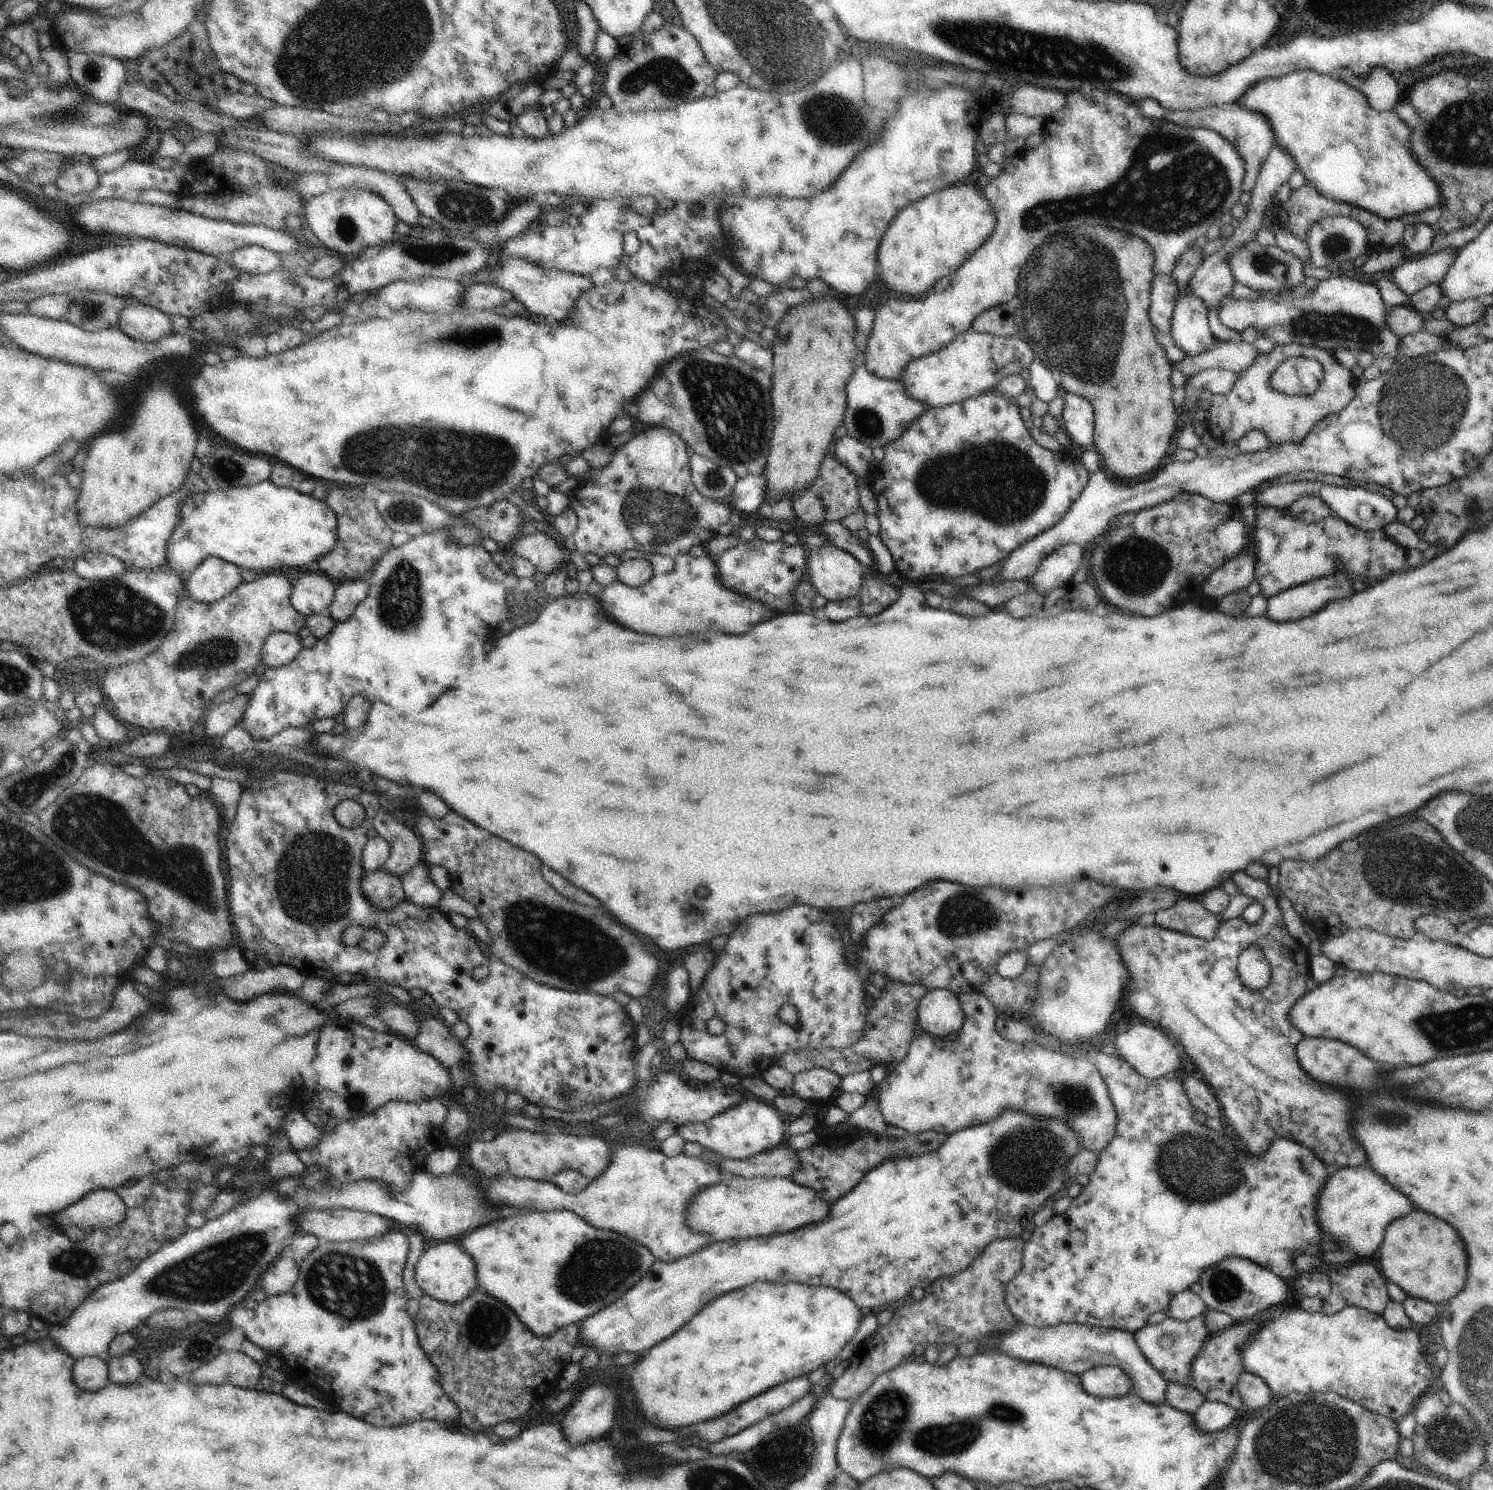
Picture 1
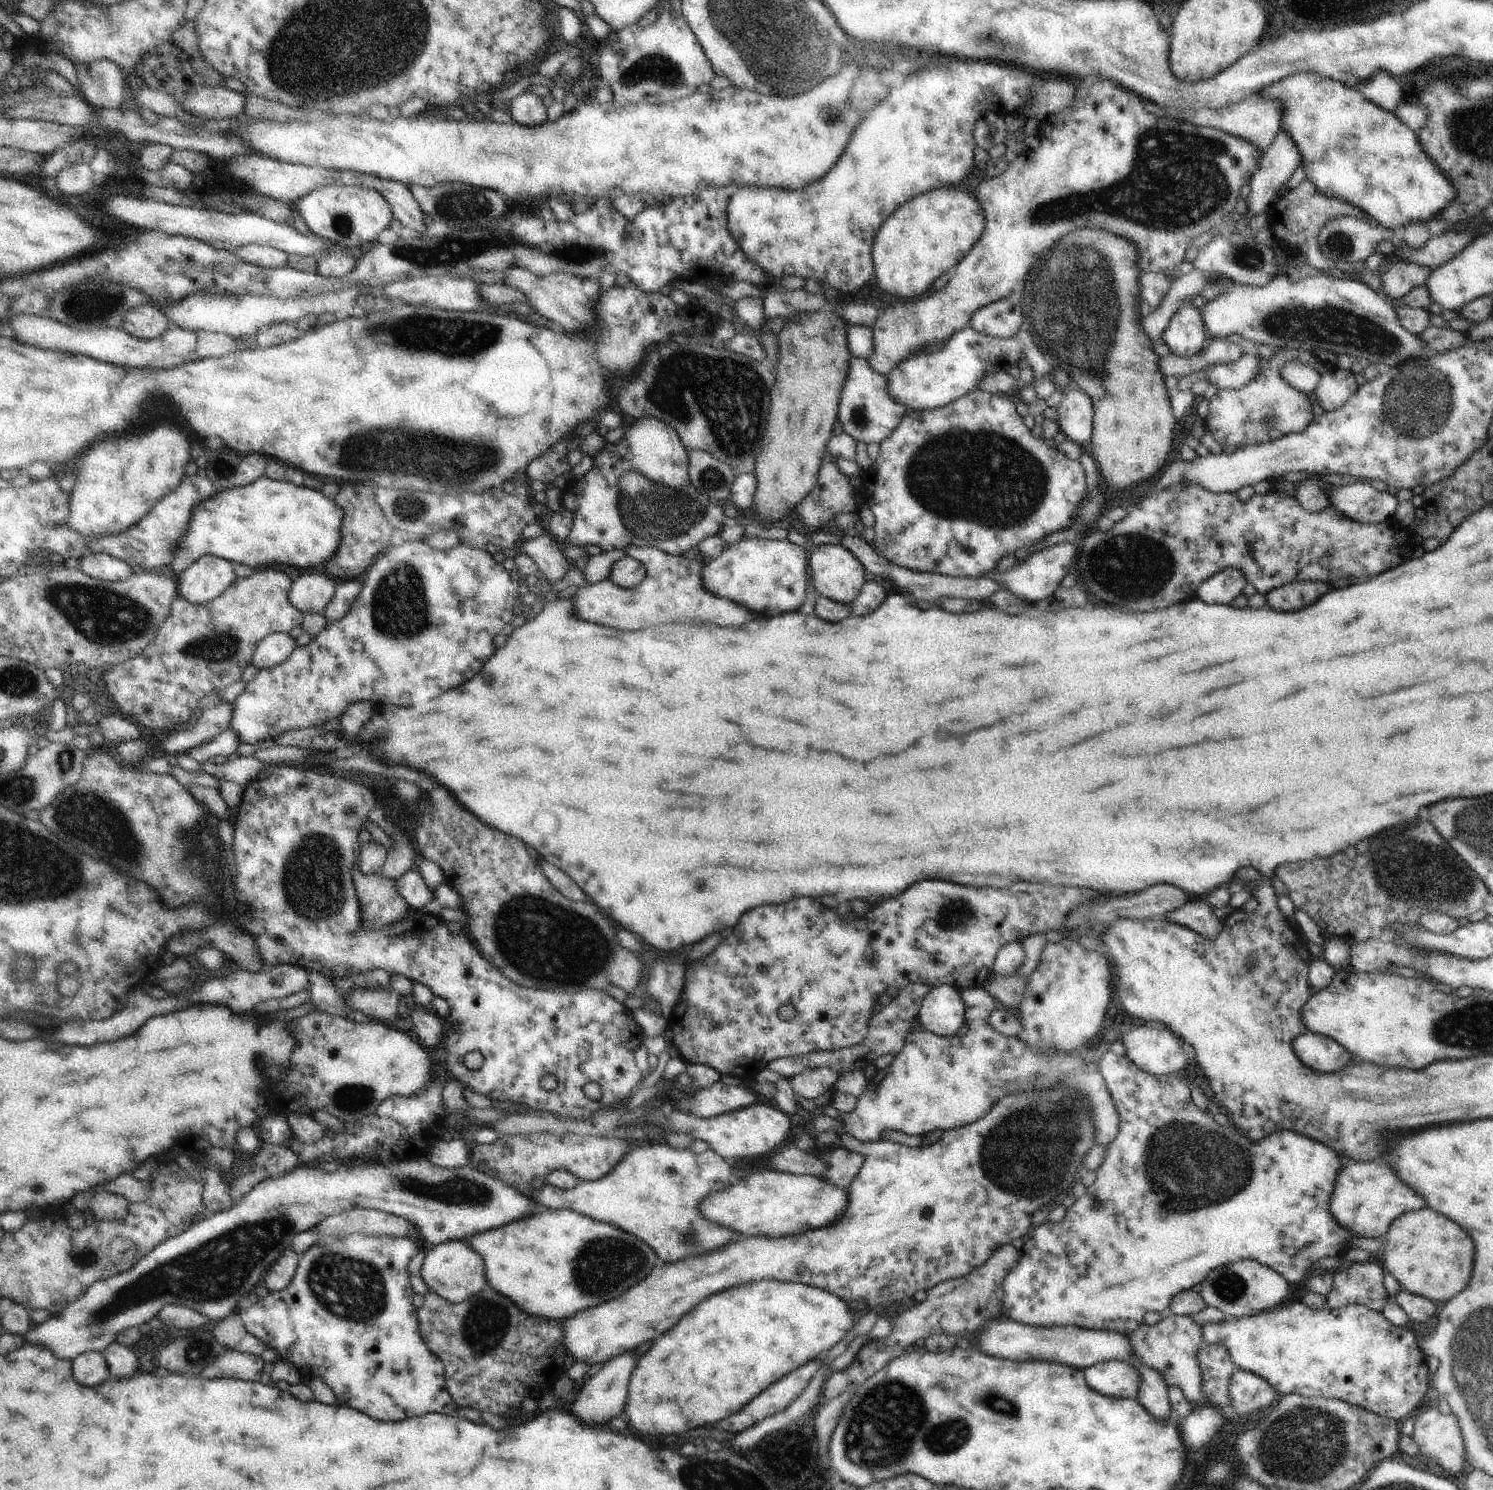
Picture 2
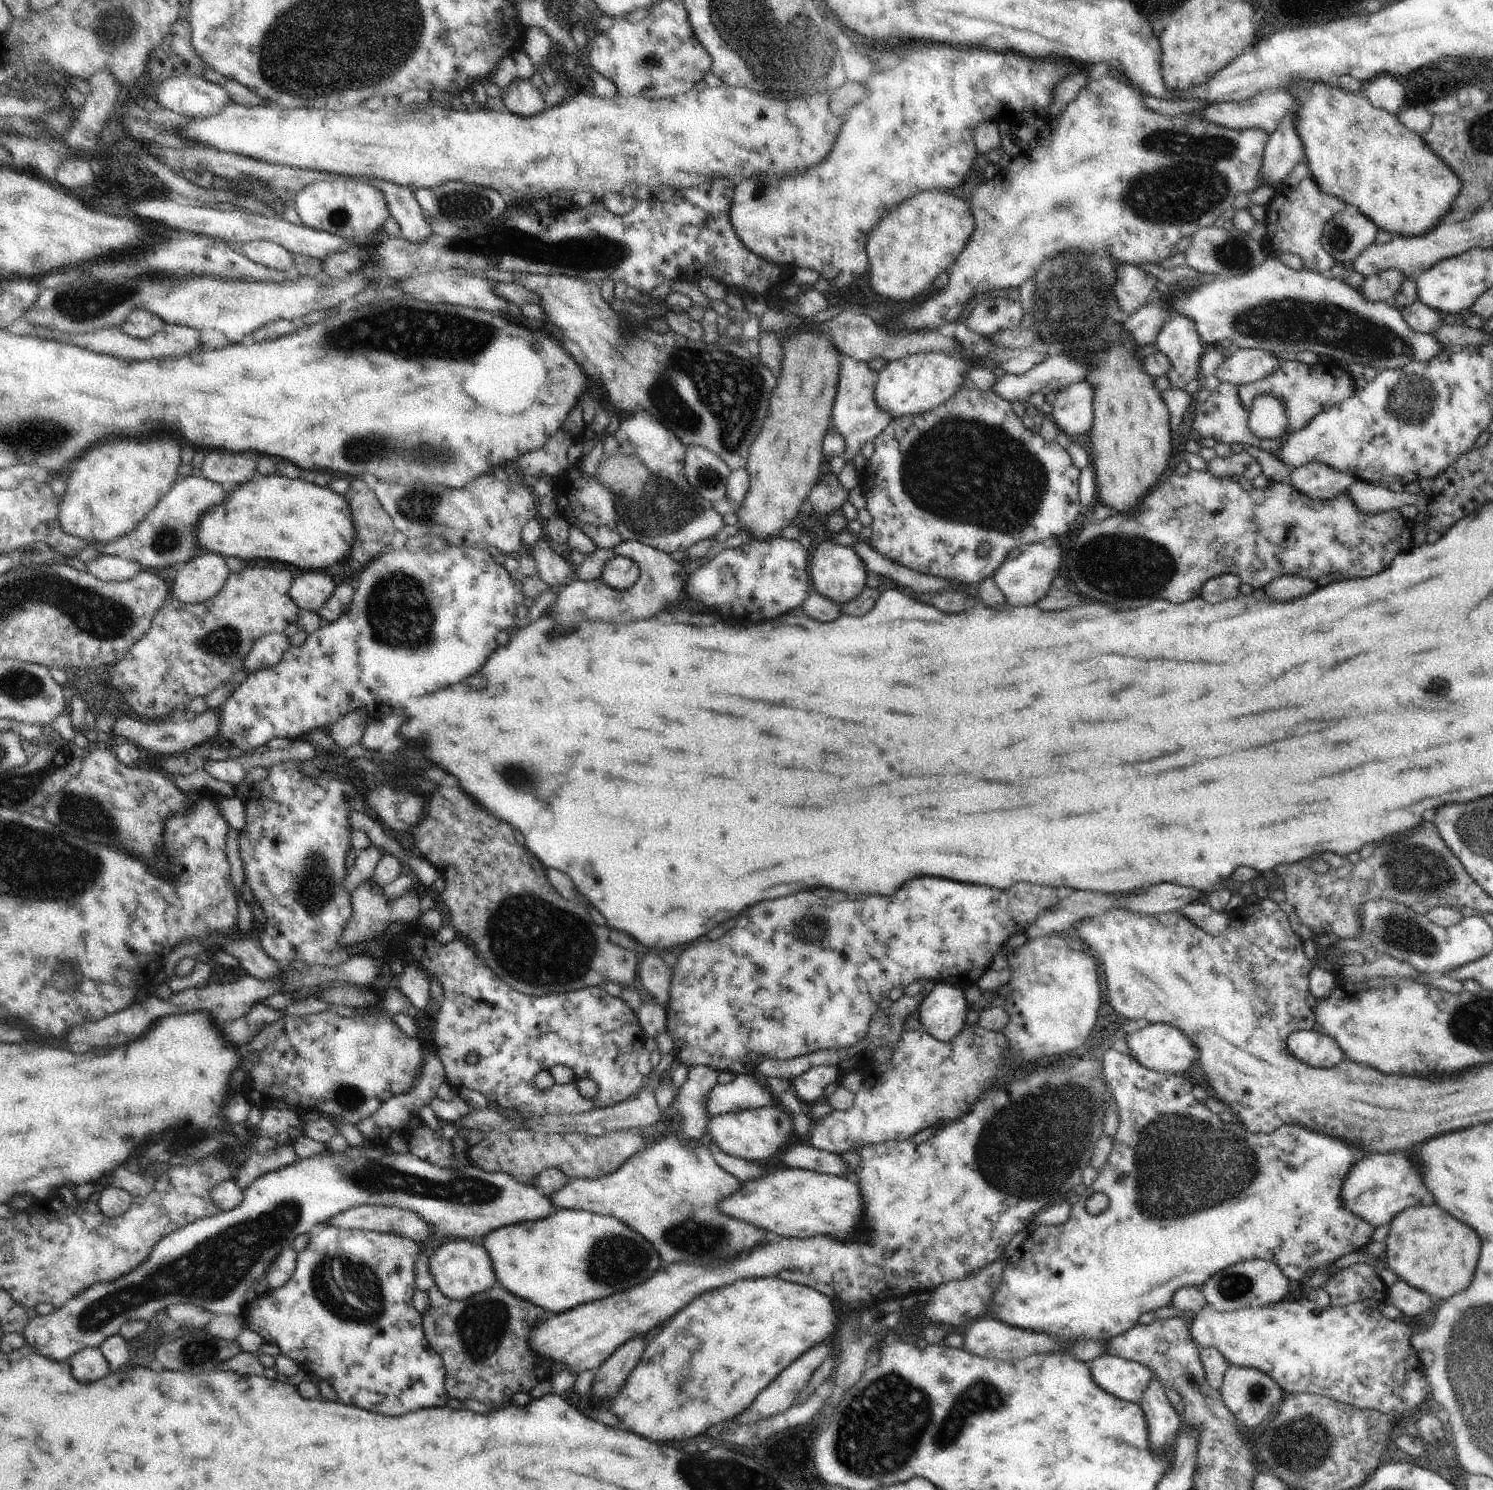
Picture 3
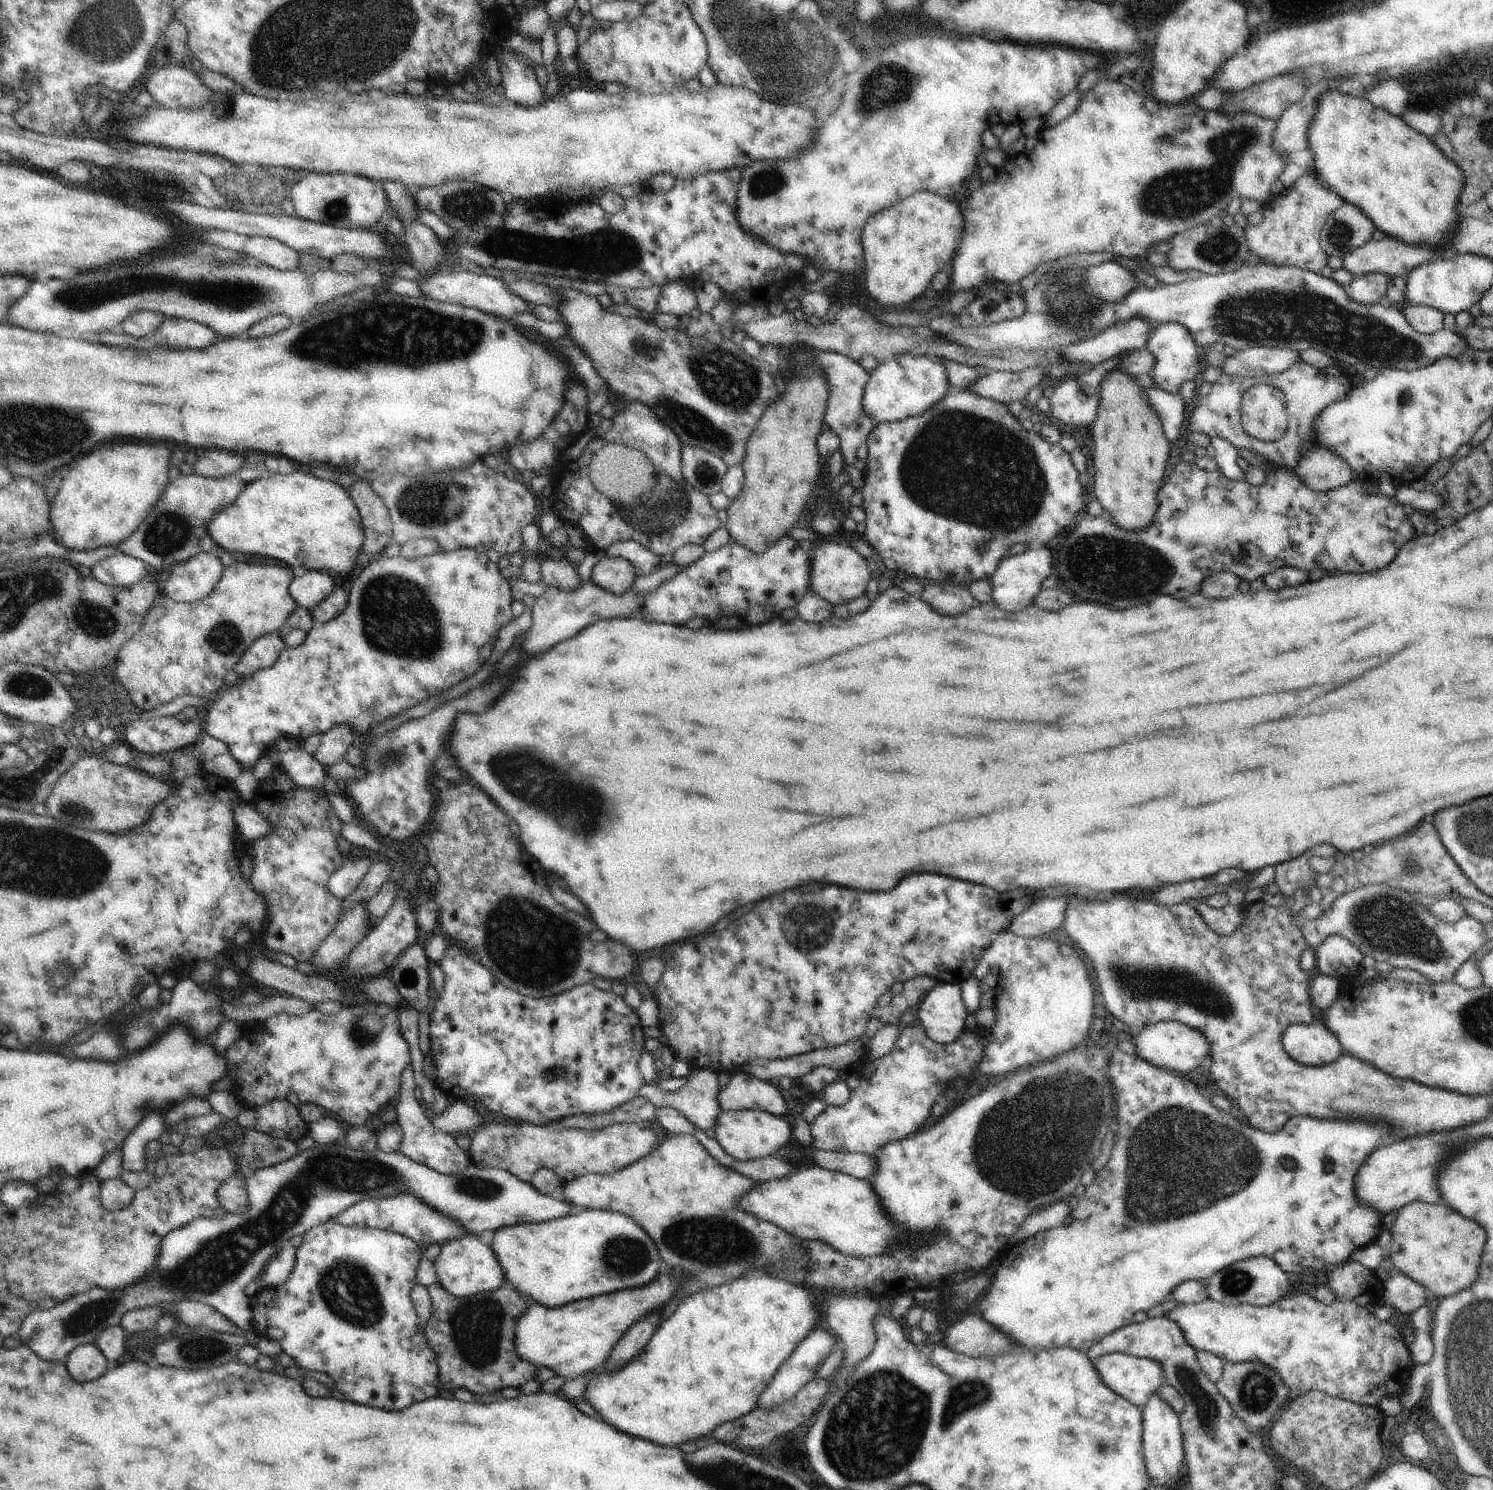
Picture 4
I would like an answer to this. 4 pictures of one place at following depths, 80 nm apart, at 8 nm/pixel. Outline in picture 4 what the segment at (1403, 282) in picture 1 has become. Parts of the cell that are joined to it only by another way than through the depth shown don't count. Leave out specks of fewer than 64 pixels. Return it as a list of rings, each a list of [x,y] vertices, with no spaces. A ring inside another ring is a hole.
[[[1371,273],[1361,278],[1354,277],[1354,280],[1348,285],[1342,285],[1346,294],[1362,305],[1377,304],[1386,295],[1388,290],[1390,276],[1384,273]]]

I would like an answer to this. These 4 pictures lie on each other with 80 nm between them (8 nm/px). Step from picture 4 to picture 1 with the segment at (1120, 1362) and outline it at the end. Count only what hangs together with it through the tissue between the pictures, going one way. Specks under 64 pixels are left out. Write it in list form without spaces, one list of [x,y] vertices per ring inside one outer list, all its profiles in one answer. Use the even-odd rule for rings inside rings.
[[[1114,1365],[1091,1368],[1079,1377],[1084,1390],[1093,1397],[1118,1398],[1132,1392],[1130,1377]]]

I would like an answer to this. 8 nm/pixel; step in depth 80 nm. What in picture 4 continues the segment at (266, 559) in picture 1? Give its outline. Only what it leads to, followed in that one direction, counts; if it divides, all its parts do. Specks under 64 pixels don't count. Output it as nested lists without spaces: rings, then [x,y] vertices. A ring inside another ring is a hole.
[[[296,470],[292,474],[266,474],[262,478],[246,483],[245,487],[238,493],[238,496],[234,499],[232,504],[226,505],[226,508],[217,512],[212,520],[207,524],[206,532],[208,536],[215,542],[218,546],[219,552],[230,552],[235,556],[241,554],[260,554],[260,556],[270,556],[270,558],[276,558],[280,562],[288,567],[291,567],[297,572],[302,571],[322,571],[326,573],[340,573],[345,575],[354,568],[356,556],[359,554],[363,543],[363,530],[361,524],[359,510],[357,506],[352,502],[350,495],[347,490],[342,488],[338,483],[334,481],[327,481],[314,477],[309,472],[304,472],[304,470]]]

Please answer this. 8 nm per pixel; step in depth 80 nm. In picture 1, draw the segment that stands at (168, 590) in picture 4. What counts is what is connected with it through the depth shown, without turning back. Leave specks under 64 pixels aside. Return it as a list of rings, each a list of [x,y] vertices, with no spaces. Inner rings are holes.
[[[208,557],[185,582],[185,596],[202,604],[218,602],[242,584],[241,567]]]

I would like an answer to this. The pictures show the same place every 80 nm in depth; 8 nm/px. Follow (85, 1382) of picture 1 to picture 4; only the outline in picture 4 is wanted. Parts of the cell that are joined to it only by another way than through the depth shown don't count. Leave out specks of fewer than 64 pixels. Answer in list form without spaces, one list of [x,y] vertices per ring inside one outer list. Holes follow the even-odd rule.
[[[96,1344],[80,1345],[67,1356],[64,1363],[70,1376],[78,1382],[96,1380],[111,1367]]]

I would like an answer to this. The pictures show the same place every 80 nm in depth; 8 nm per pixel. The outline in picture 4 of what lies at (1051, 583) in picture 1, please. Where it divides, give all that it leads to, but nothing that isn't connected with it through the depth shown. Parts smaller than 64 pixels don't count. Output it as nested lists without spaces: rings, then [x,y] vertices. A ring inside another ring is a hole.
[[[1046,545],[1030,546],[1022,554],[1008,555],[1001,560],[990,578],[993,586],[993,598],[1000,608],[1004,608],[1008,612],[1014,612],[1018,608],[1026,608],[1041,593],[1042,582],[1053,572],[1052,552],[1050,548],[1046,548]]]

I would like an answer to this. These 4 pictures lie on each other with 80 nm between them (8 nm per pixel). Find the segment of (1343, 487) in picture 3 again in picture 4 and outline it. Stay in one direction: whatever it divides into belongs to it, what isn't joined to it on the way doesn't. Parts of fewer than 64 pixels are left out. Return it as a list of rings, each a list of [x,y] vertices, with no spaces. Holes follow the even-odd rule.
[[[1317,445],[1300,459],[1294,470],[1302,482],[1317,493],[1345,487],[1355,479],[1352,468],[1340,456]]]

